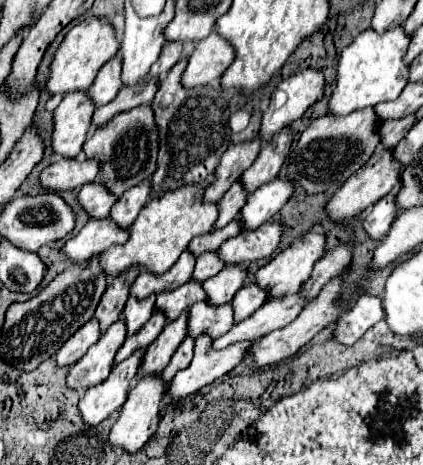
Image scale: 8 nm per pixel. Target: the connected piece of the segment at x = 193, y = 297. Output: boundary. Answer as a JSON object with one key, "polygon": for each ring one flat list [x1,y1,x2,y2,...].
{"polygon":[[189,280,187,284,175,288,175,290,167,290,167,292,159,292,157,294,157,310,163,308,163,312,167,314,169,320,173,320,175,316,179,316,179,312,183,308,189,308,191,304,195,304,197,300,205,300,207,294,203,290,203,284,197,280]]}

